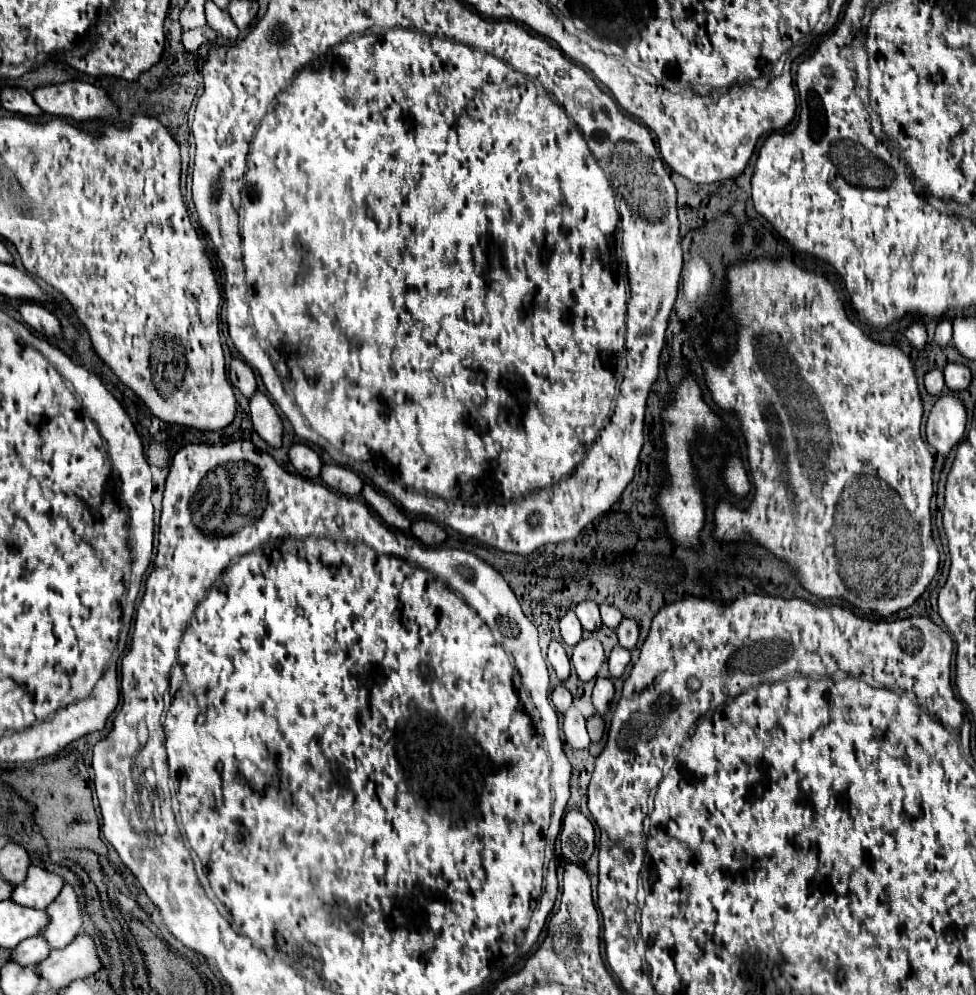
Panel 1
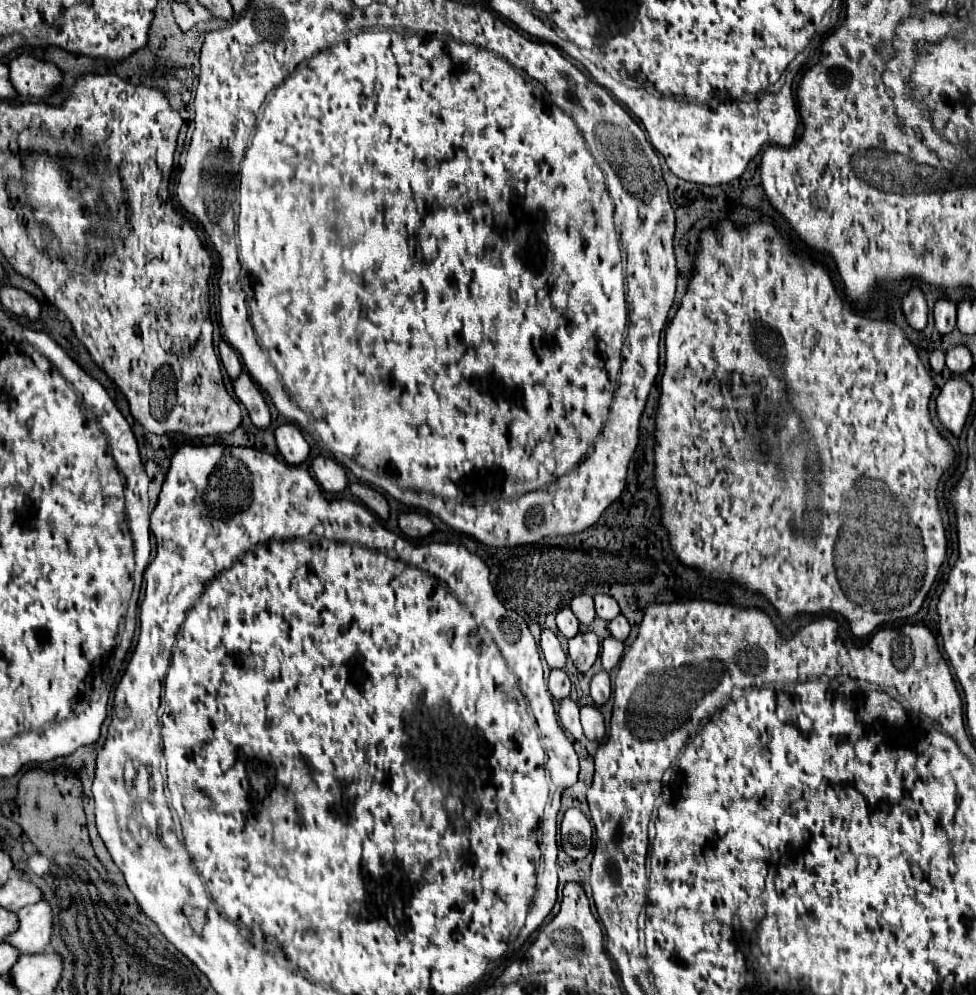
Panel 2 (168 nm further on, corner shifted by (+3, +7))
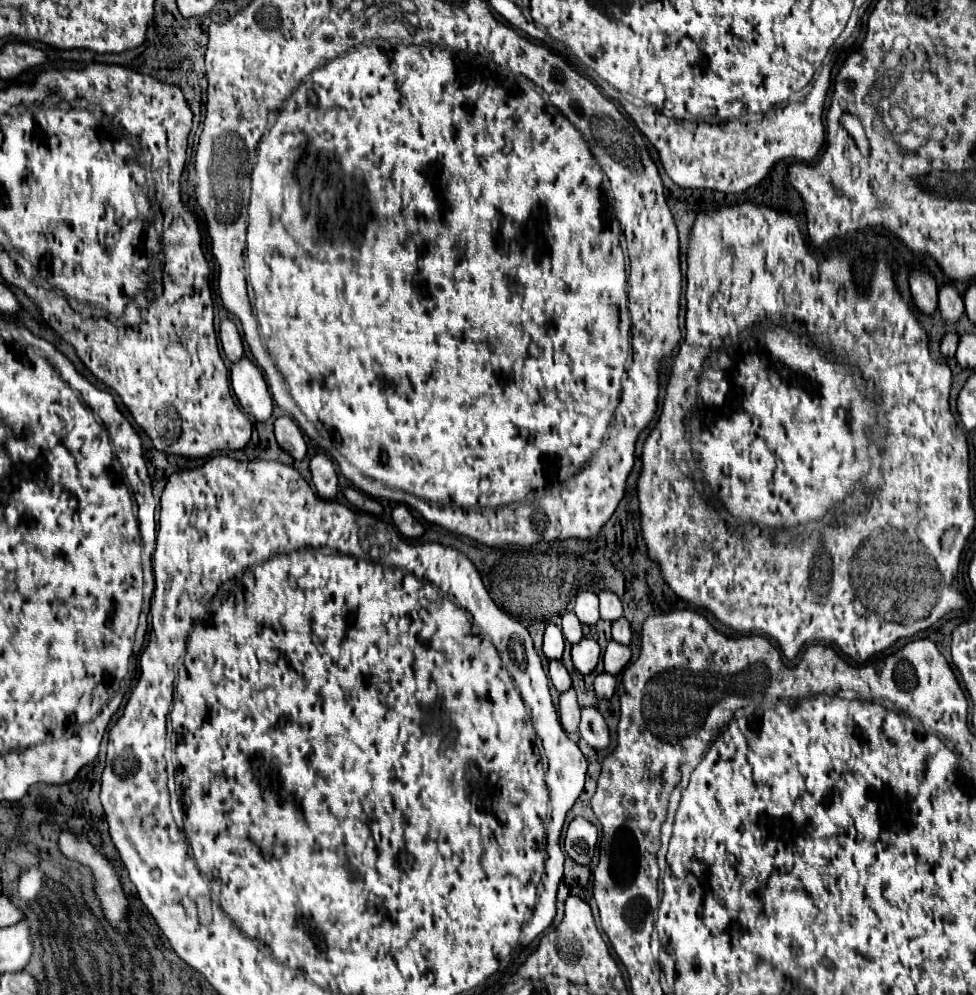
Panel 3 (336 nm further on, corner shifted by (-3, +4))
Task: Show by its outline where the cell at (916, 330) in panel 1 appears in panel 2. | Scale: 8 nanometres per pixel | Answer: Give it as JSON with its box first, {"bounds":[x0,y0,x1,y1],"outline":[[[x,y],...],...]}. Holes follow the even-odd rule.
{"bounds":[902,288,928,330],"outline":[[[914,288],[904,296],[902,302],[902,312],[906,316],[906,322],[914,328],[914,330],[924,330],[926,328],[926,320],[928,320],[928,306],[926,306],[926,298],[924,294]]]}

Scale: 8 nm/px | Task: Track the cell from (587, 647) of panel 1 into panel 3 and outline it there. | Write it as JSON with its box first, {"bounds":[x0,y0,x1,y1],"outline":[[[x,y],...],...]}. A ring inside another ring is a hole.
{"bounds":[572,637,600,675],"outline":[[[582,637],[580,643],[572,645],[572,663],[582,675],[588,675],[594,671],[598,657],[600,657],[600,645],[594,639]]]}

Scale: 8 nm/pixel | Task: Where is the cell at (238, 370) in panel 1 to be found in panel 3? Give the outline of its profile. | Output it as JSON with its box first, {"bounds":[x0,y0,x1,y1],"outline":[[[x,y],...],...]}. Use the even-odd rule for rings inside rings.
{"bounds":[220,319,244,363],"outline":[[[222,319],[222,323],[220,323],[220,341],[222,341],[222,349],[224,349],[226,357],[232,363],[236,363],[244,355],[240,333],[230,319]]]}

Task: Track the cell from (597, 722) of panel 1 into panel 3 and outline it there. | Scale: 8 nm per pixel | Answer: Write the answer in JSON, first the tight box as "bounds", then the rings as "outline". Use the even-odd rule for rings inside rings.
{"bounds":[580,707,610,749],"outline":[[[582,707],[580,735],[594,749],[606,749],[610,745],[608,725],[596,707]]]}

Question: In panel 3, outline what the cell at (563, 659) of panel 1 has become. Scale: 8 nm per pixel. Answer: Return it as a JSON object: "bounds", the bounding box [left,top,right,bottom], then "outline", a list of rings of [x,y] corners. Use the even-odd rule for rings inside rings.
{"bounds":[544,625,564,659],"outline":[[[546,625],[544,629],[544,655],[548,659],[560,659],[564,651],[564,635],[560,627]]]}

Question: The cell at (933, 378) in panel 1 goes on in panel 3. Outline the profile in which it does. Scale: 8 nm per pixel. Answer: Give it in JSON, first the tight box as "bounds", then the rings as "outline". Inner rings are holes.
{"bounds":[940,333,958,357],"outline":[[[946,333],[944,339],[942,339],[942,345],[940,345],[942,355],[944,357],[954,357],[956,347],[958,347],[958,335],[956,333]]]}

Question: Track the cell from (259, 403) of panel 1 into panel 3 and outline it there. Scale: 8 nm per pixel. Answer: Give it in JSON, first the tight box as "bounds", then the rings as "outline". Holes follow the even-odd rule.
{"bounds":[230,357,272,421],"outline":[[[242,357],[238,363],[232,365],[230,383],[232,383],[232,389],[236,391],[238,403],[242,405],[244,413],[256,417],[258,421],[270,419],[272,397],[268,393],[268,387],[260,369],[248,357]]]}

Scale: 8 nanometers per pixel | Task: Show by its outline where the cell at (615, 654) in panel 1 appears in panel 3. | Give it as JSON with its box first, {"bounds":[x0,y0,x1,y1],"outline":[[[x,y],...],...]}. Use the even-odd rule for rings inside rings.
{"bounds":[604,641,630,675],"outline":[[[610,641],[606,651],[604,651],[604,669],[606,673],[612,673],[612,675],[618,675],[630,661],[630,649],[622,643],[616,643],[616,641]]]}

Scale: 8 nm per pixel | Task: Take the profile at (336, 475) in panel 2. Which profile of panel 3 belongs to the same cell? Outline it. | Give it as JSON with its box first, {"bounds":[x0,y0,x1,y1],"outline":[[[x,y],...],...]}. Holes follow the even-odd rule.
{"bounds":[310,453,338,499],"outline":[[[316,453],[310,459],[310,473],[312,483],[322,499],[332,499],[338,493],[338,475],[330,457],[326,457],[324,453]]]}

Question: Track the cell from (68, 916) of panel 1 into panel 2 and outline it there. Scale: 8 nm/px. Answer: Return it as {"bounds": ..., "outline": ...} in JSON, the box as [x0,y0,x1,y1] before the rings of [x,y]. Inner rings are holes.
{"bounds":[6,900,54,954],"outline":[[[40,900],[38,904],[22,908],[18,912],[18,918],[20,918],[20,928],[14,934],[10,934],[6,942],[16,946],[22,954],[46,952],[54,928],[52,904],[48,900]]]}

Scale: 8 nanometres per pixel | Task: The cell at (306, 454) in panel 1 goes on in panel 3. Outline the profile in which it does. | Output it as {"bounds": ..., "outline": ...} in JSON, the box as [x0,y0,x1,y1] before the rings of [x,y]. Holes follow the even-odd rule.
{"bounds":[274,417,306,459],"outline":[[[278,417],[274,421],[274,433],[276,433],[276,441],[278,445],[288,451],[294,459],[304,459],[306,455],[306,443],[304,443],[304,437],[302,437],[302,431],[300,427],[296,425],[294,419],[290,417]]]}

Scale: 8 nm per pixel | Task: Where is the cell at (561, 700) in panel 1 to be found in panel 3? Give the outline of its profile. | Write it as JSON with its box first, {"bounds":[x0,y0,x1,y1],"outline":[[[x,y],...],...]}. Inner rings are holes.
{"bounds":[548,661,572,691],"outline":[[[550,661],[548,665],[548,673],[550,673],[550,679],[556,687],[556,691],[566,691],[568,687],[572,687],[572,681],[570,681],[570,675],[566,671],[566,667],[562,665],[562,661]]]}

